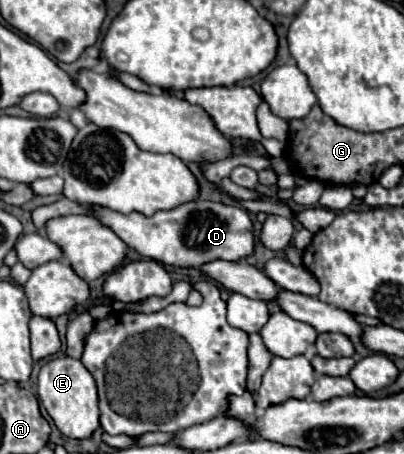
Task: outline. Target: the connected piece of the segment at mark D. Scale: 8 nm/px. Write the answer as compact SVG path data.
M191 200L171 210L159 210L153 216L139 212L121 214L109 208L95 206L93 214L107 226L111 226L121 240L125 240L141 256L153 258L161 264L175 268L197 268L215 260L239 262L255 252L253 222L247 210L227 206L213 200Z

